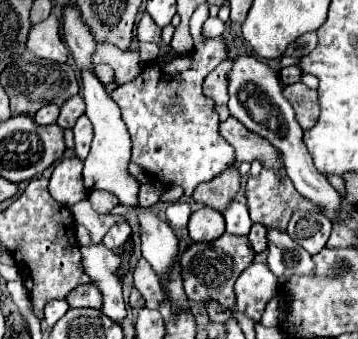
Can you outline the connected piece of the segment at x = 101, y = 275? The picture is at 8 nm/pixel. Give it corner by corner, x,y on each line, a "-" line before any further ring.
94,244
88,248
80,248
82,252
82,268
88,274
88,278
92,280
94,286
98,286
98,290
102,292
104,304
102,304
102,312
106,316
110,316
116,322
122,322
126,316
126,304
122,298
122,278
120,278
120,266
122,266
122,254
116,254
114,250
104,248
102,244

